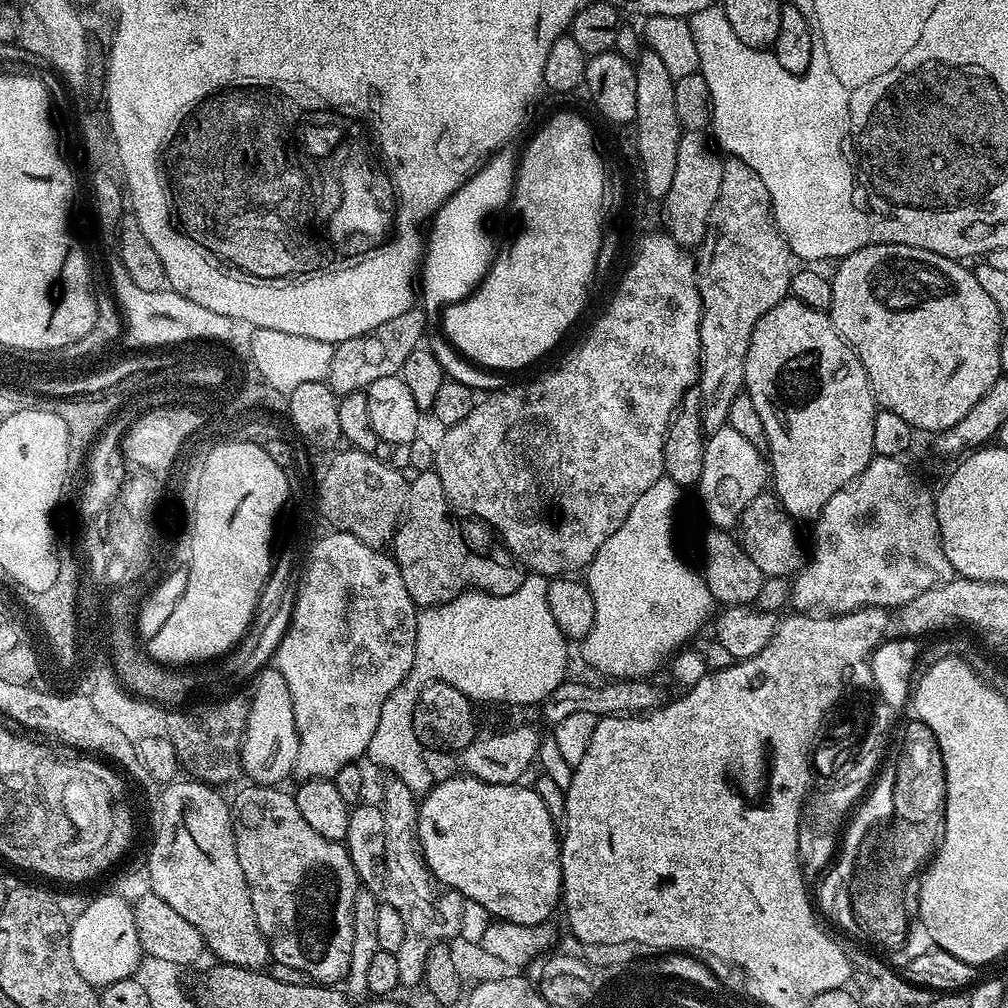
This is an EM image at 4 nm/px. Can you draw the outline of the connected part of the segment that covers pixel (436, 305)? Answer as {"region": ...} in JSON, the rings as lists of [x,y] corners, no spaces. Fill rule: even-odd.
{"region":[[[512,146],[501,148],[483,161],[472,177],[432,217],[426,236],[426,251],[422,257],[422,307],[425,313],[439,313],[448,305],[465,300],[471,292],[475,292],[488,273],[494,259],[494,247],[484,223],[491,212],[498,211],[503,204],[505,207],[511,201],[516,187],[517,167],[517,149],[512,149]]]}

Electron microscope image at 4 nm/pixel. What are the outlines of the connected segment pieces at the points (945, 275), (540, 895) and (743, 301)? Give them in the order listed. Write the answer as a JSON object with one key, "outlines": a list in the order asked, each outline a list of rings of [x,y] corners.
{"outlines":[[[[871,244],[862,250],[854,250],[854,254],[844,257],[835,265],[836,273],[831,273],[830,276],[834,290],[830,309],[832,325],[836,327],[841,338],[855,350],[856,357],[862,362],[872,387],[872,397],[876,400],[877,405],[883,411],[898,414],[917,433],[943,434],[949,428],[958,426],[958,422],[962,422],[962,418],[966,418],[966,414],[970,414],[970,410],[974,410],[974,406],[983,398],[986,390],[990,390],[990,386],[994,386],[994,382],[1002,375],[998,362],[1002,314],[998,310],[994,298],[990,298],[990,294],[986,294],[986,290],[982,290],[975,271],[971,267],[967,268],[966,265],[967,263],[952,260],[949,256],[934,254],[930,250],[918,250],[914,246]]],[[[467,774],[460,776],[448,776],[445,780],[437,779],[429,792],[423,793],[416,809],[416,838],[420,842],[420,853],[424,856],[424,865],[432,874],[432,879],[445,889],[459,892],[465,901],[477,904],[485,908],[492,918],[506,923],[518,923],[522,926],[533,927],[551,921],[552,911],[558,908],[562,900],[562,870],[560,869],[560,845],[561,837],[558,835],[557,821],[546,814],[546,806],[542,806],[542,798],[538,798],[535,787],[523,788],[523,783],[491,784]]],[[[731,158],[723,161],[722,186],[710,210],[704,243],[695,261],[700,295],[700,413],[705,433],[725,427],[730,402],[744,388],[746,350],[762,314],[789,295],[794,257],[772,222],[772,203],[766,186],[750,166]]]]}

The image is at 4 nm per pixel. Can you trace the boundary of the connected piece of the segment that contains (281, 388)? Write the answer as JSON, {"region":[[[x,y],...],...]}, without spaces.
{"region":[[[252,328],[252,337],[248,340],[250,363],[255,366],[261,379],[268,383],[276,394],[287,394],[296,389],[302,382],[327,381],[330,362],[334,358],[335,347],[330,342],[322,342],[318,338],[306,338],[302,334],[285,334],[283,330]]]}

